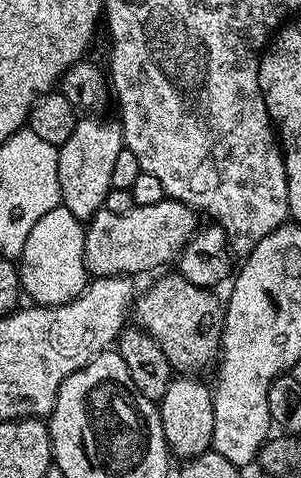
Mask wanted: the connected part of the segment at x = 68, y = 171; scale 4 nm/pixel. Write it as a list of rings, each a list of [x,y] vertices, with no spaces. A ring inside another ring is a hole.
[[[79,118],[75,121],[73,134],[58,145],[57,178],[59,179],[59,198],[69,213],[82,222],[90,221],[101,211],[105,198],[112,190],[113,165],[123,143],[123,125],[118,119]]]

